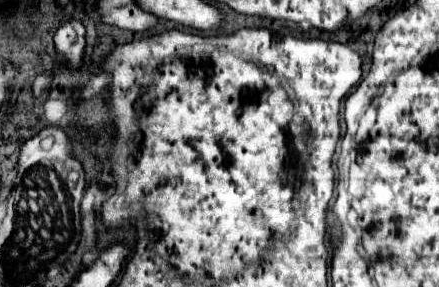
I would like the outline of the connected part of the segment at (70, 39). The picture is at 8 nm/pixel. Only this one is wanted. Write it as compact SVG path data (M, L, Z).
M77 18L57 30L55 48L71 68L79 68L85 54L85 28Z

